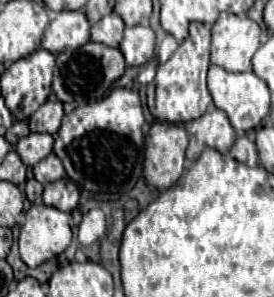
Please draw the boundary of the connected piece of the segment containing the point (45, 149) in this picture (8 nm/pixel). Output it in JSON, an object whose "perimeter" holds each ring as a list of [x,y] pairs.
{"perimeter":[[[30,133],[16,143],[16,151],[28,167],[34,167],[38,161],[52,153],[52,143],[54,139],[48,133]]]}

